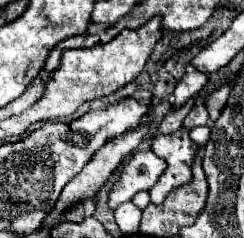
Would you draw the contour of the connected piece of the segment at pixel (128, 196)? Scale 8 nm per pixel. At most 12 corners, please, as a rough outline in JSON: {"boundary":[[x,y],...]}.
{"boundary":[[152,150],[124,164],[112,190],[110,210],[156,184],[164,160]]}

